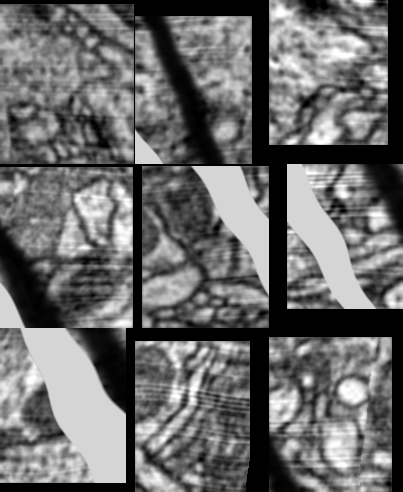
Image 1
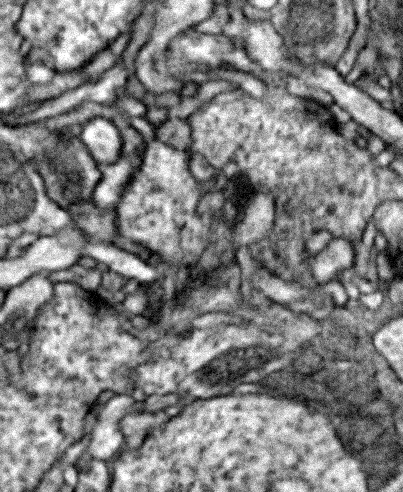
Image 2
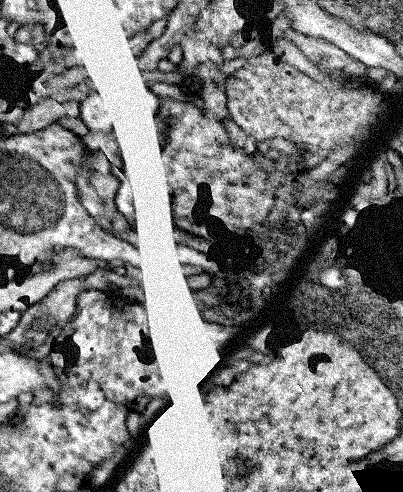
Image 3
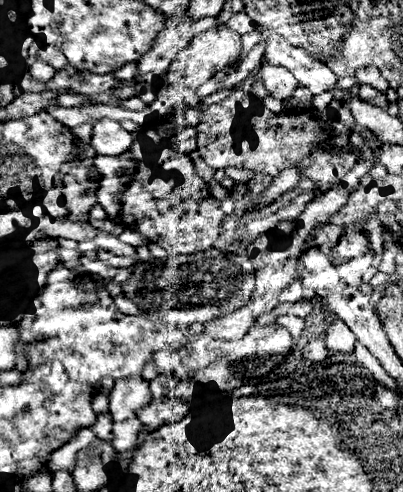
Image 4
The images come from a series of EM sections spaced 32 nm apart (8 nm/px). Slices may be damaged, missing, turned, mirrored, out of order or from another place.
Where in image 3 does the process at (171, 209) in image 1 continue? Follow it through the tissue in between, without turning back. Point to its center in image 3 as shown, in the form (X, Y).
(97, 186)

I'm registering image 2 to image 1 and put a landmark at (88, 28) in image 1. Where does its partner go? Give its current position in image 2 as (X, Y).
(382, 144)

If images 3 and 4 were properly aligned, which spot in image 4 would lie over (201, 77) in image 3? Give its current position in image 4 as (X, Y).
(173, 116)

